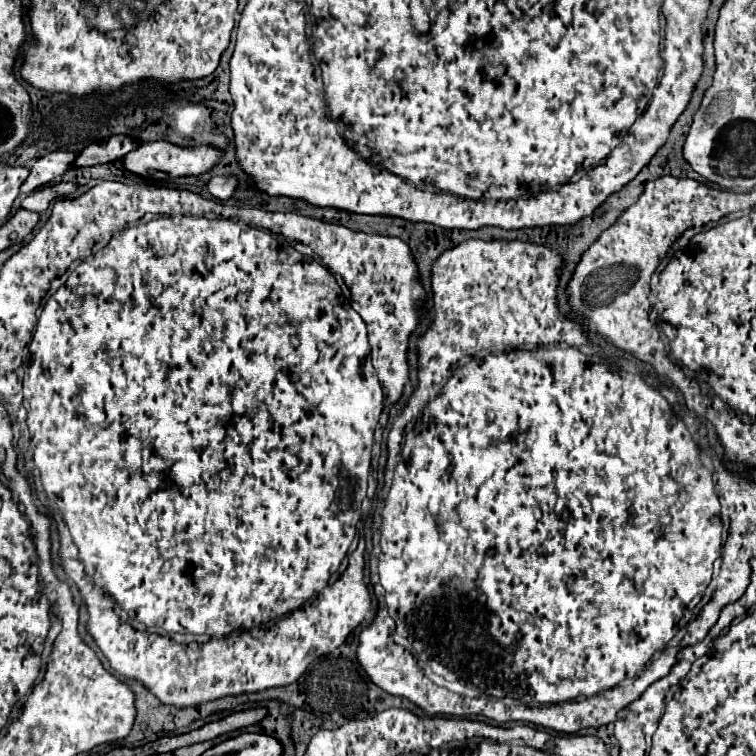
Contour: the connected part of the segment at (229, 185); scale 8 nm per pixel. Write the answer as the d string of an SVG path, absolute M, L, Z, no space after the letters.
M210 177L210 181L206 183L206 189L212 197L226 201L234 193L236 185L238 185L238 179L234 179L234 177Z

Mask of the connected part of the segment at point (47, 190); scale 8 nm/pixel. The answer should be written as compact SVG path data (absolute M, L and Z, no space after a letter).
M58 183L58 185L46 185L36 189L34 193L30 193L24 201L22 201L22 209L28 211L36 211L36 213L44 213L48 209L48 203L62 197L62 195L70 195L76 191L76 183Z

